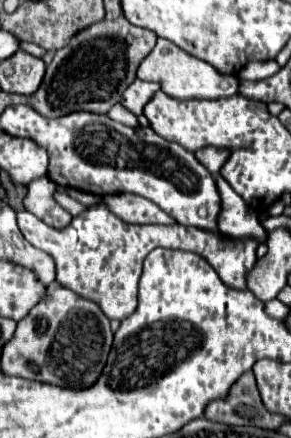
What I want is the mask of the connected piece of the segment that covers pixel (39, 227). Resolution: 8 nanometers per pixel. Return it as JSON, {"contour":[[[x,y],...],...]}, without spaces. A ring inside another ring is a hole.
{"contour":[[[104,201],[76,215],[72,223],[62,231],[48,227],[44,221],[36,219],[36,215],[28,211],[18,213],[18,227],[34,247],[52,255],[52,259],[56,261],[56,281],[60,281],[66,289],[72,289],[80,297],[98,303],[108,319],[120,319],[120,321],[134,313],[142,263],[152,249],[162,247],[162,249],[192,251],[204,257],[212,265],[212,269],[218,273],[222,283],[242,291],[246,289],[246,275],[256,263],[256,247],[258,247],[258,241],[256,239],[252,241],[250,237],[232,239],[216,231],[196,229],[180,223],[132,225],[116,217]]]}

